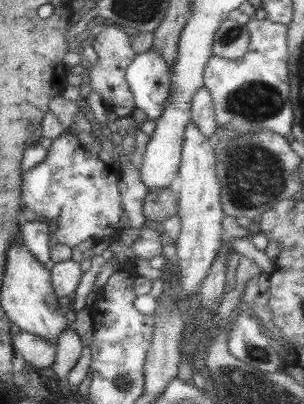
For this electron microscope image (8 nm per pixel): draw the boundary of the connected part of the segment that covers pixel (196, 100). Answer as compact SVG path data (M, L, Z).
M202 86L192 97L190 105L190 120L198 126L198 130L208 138L208 140L216 140L217 122L214 116L214 106L212 104L212 96L210 92Z

